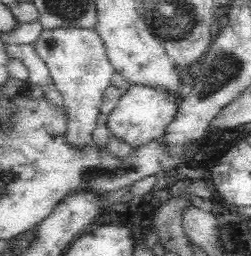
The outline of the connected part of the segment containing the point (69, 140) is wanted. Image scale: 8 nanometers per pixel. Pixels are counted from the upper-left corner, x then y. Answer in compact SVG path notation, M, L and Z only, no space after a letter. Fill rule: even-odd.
M53 28L42 30L34 47L46 61L55 87L64 97L66 145L82 153L93 144L98 117L102 116L100 108L103 96L115 72L105 53L102 39L94 28Z

